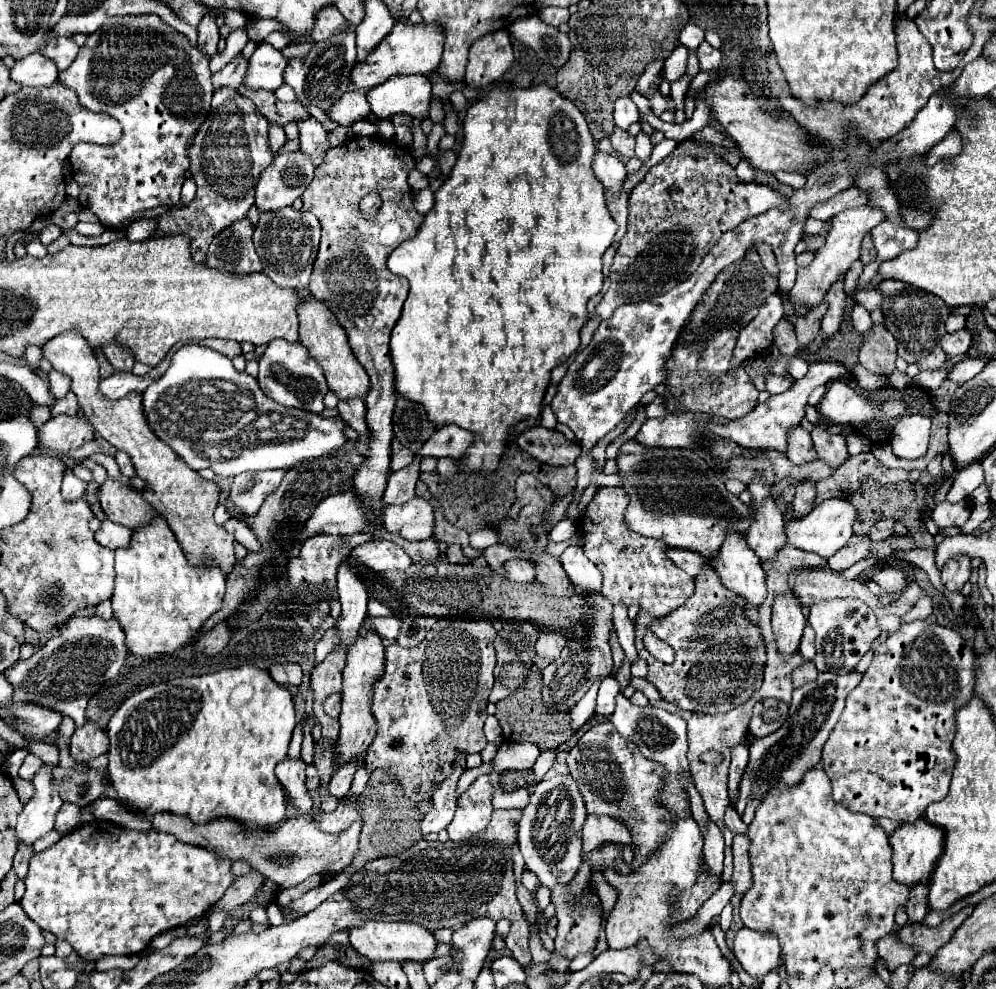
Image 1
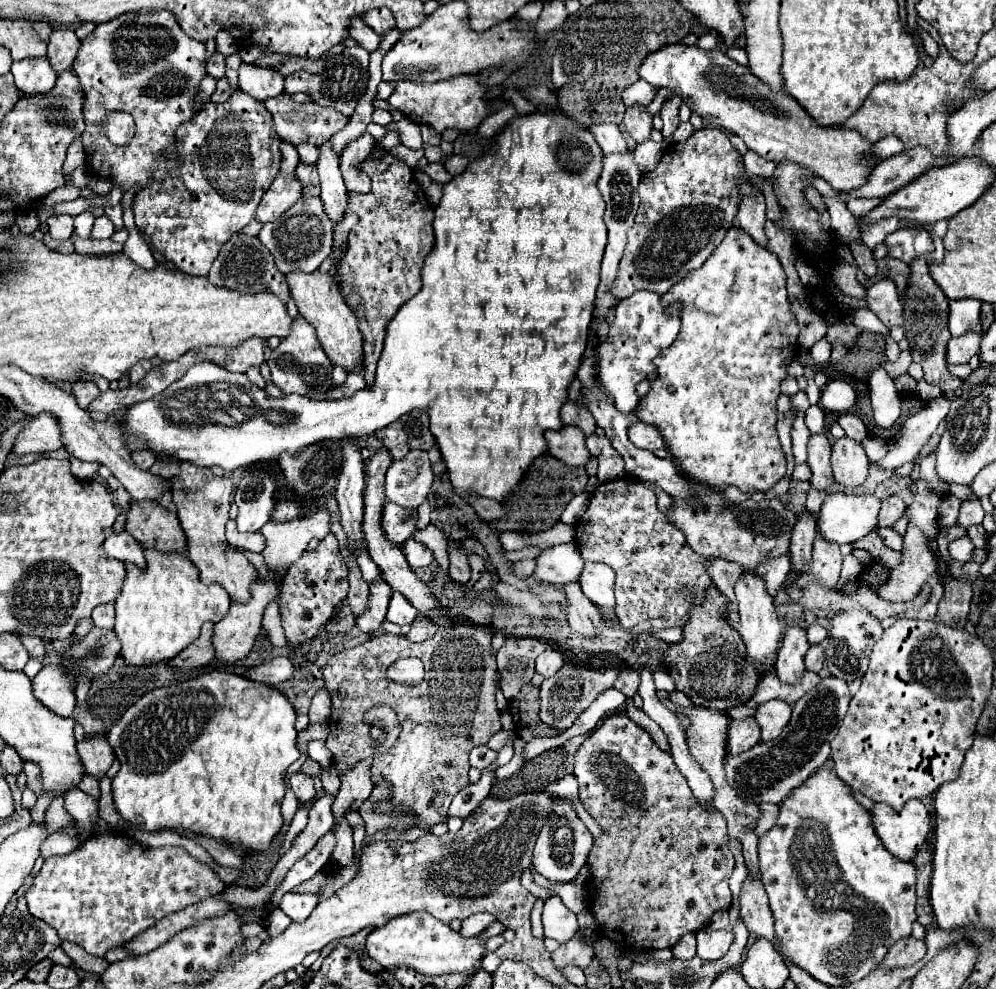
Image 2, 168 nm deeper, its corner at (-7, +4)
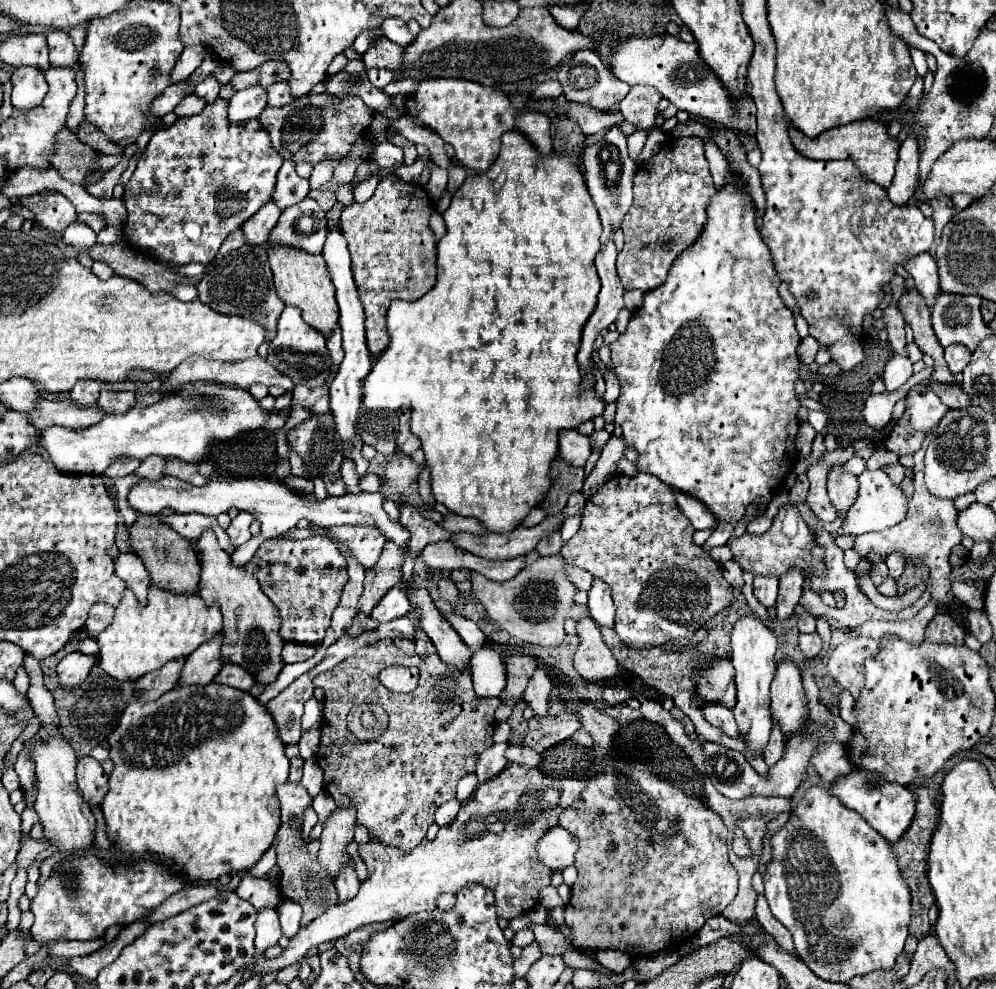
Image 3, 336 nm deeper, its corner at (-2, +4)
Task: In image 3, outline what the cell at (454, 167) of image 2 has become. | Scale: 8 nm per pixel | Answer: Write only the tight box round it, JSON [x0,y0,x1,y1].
[448,163,466,195]

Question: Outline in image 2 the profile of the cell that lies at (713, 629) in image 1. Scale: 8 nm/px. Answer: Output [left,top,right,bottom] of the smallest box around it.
[663,585,761,711]

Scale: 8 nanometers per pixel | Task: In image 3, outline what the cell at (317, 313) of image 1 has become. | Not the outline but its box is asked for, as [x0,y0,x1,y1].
[268,243,338,335]

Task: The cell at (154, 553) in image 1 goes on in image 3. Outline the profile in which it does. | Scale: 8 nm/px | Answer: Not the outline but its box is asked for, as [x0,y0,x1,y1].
[98,587,222,681]

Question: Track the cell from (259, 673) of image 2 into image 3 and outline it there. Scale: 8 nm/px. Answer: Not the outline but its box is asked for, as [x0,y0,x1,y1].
[214,663,254,691]

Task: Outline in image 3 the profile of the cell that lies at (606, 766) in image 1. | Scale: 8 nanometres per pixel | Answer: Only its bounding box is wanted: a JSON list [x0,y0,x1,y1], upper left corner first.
[556,683,738,957]

